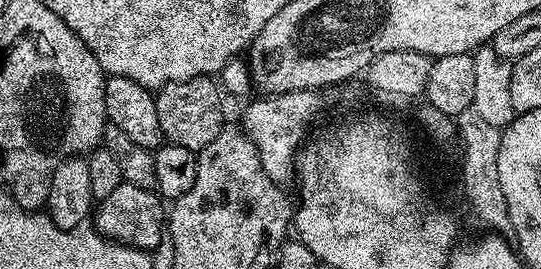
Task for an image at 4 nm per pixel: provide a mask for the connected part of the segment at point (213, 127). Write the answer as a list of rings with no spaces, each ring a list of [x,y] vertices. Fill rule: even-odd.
[[[198,76],[188,80],[174,80],[155,92],[157,122],[161,122],[164,141],[168,144],[185,146],[199,153],[225,127],[223,120],[223,96],[220,85],[210,76]]]

